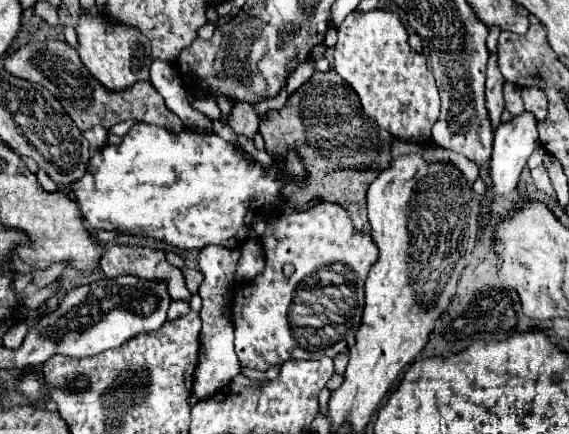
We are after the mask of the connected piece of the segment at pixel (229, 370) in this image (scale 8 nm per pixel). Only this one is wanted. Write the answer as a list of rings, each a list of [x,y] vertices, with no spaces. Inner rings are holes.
[[[213,244],[201,248],[201,254],[199,254],[199,270],[203,272],[205,280],[199,288],[199,296],[203,300],[203,306],[201,306],[203,330],[201,330],[199,364],[195,368],[195,380],[193,380],[193,392],[197,400],[213,396],[223,386],[231,384],[233,378],[241,372],[233,350],[233,322],[229,322],[229,306],[227,306],[237,260],[239,260],[239,250],[229,250]]]

